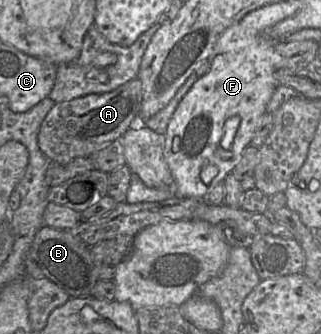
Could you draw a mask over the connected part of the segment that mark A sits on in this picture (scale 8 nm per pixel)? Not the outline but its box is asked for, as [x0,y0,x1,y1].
[39,77,142,164]

